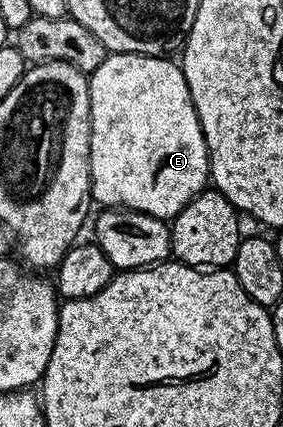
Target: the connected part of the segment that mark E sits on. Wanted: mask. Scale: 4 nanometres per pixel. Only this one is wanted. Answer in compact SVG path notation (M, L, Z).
M112 53L88 75L92 118L90 181L92 198L101 203L101 208L141 211L171 221L209 182L208 150L188 88L188 76L179 62L172 61L158 55Z

